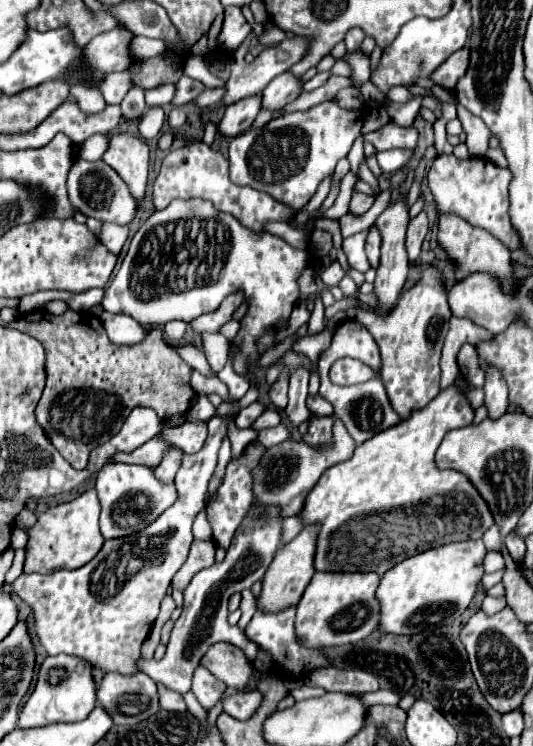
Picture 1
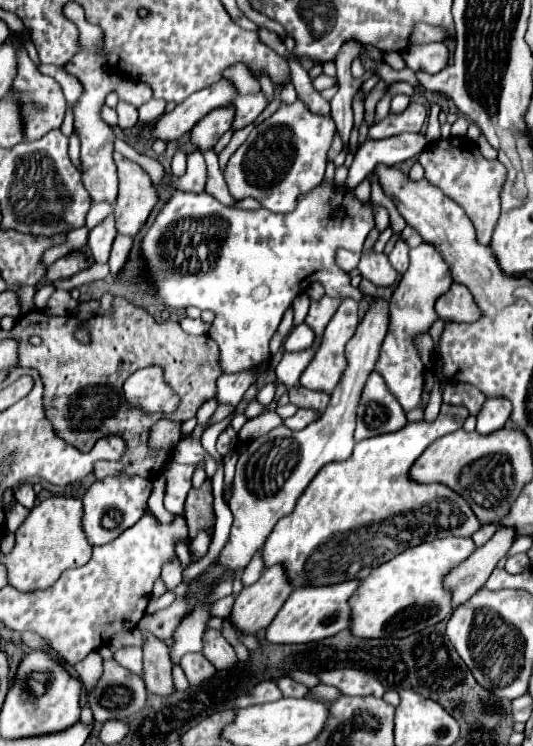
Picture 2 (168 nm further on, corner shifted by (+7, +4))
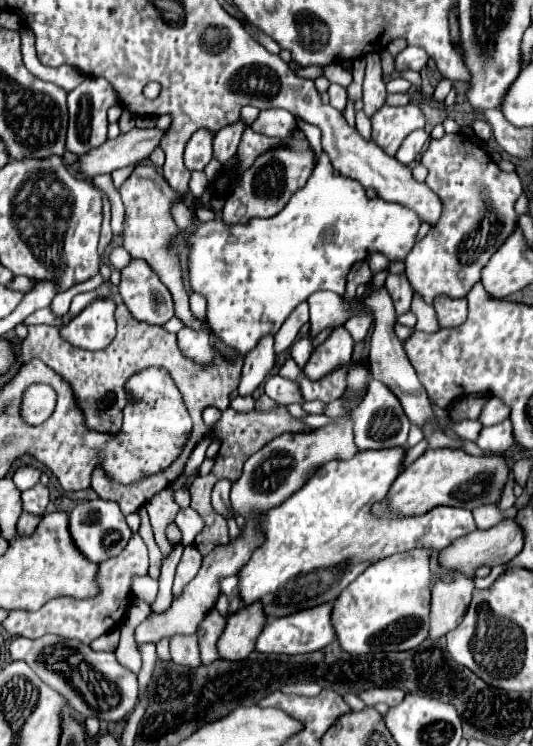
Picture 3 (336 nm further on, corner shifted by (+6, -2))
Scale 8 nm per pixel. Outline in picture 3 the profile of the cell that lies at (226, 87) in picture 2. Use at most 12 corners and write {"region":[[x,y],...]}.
{"region":[[156,127],[118,135],[64,163],[84,177],[146,161],[164,133]]}

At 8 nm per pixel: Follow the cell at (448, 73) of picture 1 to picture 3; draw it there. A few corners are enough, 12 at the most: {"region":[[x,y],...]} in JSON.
{"region":[[406,47],[394,59],[396,71],[420,71],[426,51]]}

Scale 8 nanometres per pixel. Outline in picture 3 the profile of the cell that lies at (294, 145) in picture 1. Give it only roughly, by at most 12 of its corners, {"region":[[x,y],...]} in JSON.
{"region":[[302,131],[266,151],[226,199],[222,221],[274,217],[306,185],[314,153]]}

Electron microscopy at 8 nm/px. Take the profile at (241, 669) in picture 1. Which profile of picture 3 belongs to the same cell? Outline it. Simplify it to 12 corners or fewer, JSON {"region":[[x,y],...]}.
{"region":[[216,609],[198,625],[202,663],[220,659],[216,641],[226,619]]}

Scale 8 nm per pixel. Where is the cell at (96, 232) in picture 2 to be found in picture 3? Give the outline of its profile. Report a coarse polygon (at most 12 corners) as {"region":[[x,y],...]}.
{"region":[[122,247],[110,253],[110,265],[124,269],[132,261]]}

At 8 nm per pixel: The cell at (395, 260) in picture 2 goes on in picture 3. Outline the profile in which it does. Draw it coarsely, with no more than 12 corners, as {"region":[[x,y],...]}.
{"region":[[388,275],[396,317],[408,313],[412,295],[404,275]]}

